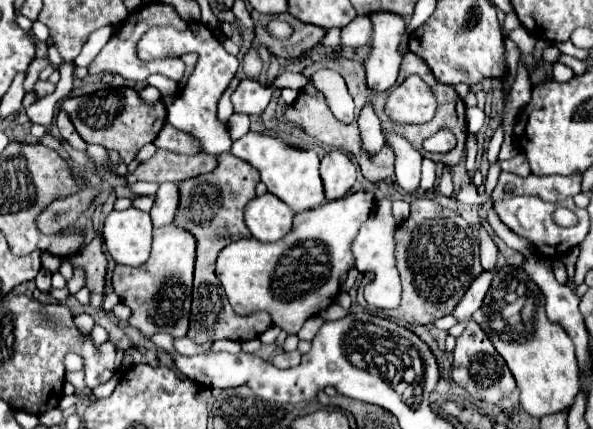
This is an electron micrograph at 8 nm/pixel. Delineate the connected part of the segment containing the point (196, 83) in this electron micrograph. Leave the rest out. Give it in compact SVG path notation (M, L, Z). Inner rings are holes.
M191 22L187 24L185 30L177 30L175 26L153 26L141 36L137 44L137 56L141 60L153 60L153 56L159 58L159 56L169 56L169 54L181 56L185 52L195 52L199 60L193 70L193 76L189 76L193 80L189 80L183 92L179 92L173 106L167 106L167 122L179 130L191 132L197 140L201 140L201 146L207 154L227 152L233 142L231 142L227 126L217 118L217 102L221 94L225 92L225 88L229 86L231 78L237 74L239 60L223 48L217 36L203 22ZM191 88L195 92L191 92Z

